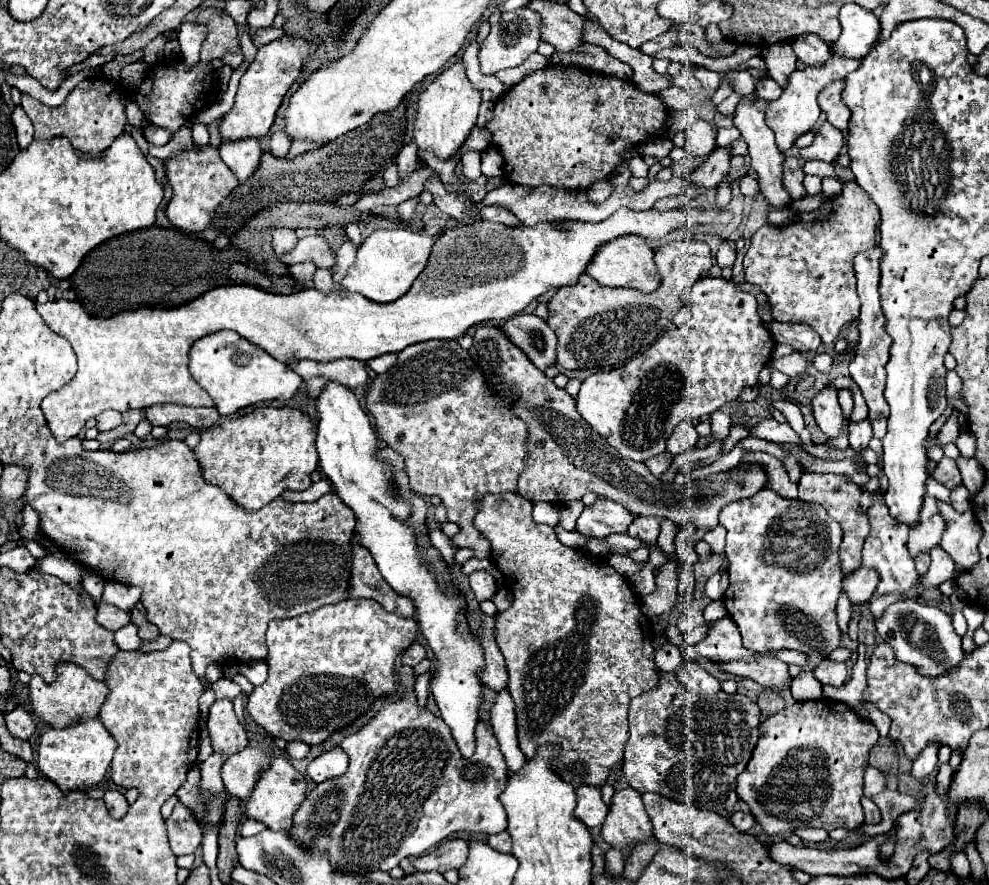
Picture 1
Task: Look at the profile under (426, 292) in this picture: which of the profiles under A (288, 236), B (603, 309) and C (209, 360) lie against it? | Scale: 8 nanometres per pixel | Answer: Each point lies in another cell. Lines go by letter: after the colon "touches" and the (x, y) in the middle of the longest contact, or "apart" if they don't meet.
A: apart
B: touches (574, 284)
C: touches (240, 337)

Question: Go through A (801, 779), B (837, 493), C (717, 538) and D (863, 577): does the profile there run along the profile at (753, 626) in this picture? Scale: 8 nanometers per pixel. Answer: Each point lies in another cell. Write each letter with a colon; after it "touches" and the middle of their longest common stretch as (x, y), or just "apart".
A: touches (809, 700)
B: touches (841, 530)
C: touches (725, 536)
D: touches (841, 583)

